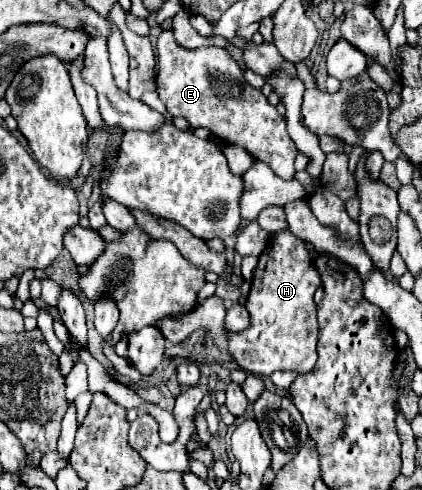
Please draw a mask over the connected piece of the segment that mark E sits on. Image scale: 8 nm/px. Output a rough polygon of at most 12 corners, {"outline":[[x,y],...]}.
{"outline":[[158,36],[172,116],[292,180],[286,122],[224,48]]}

